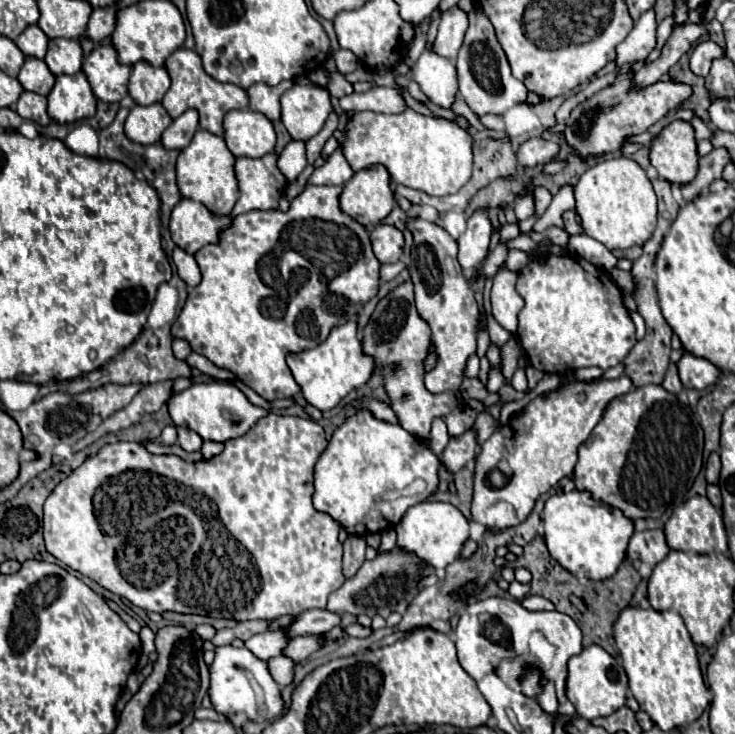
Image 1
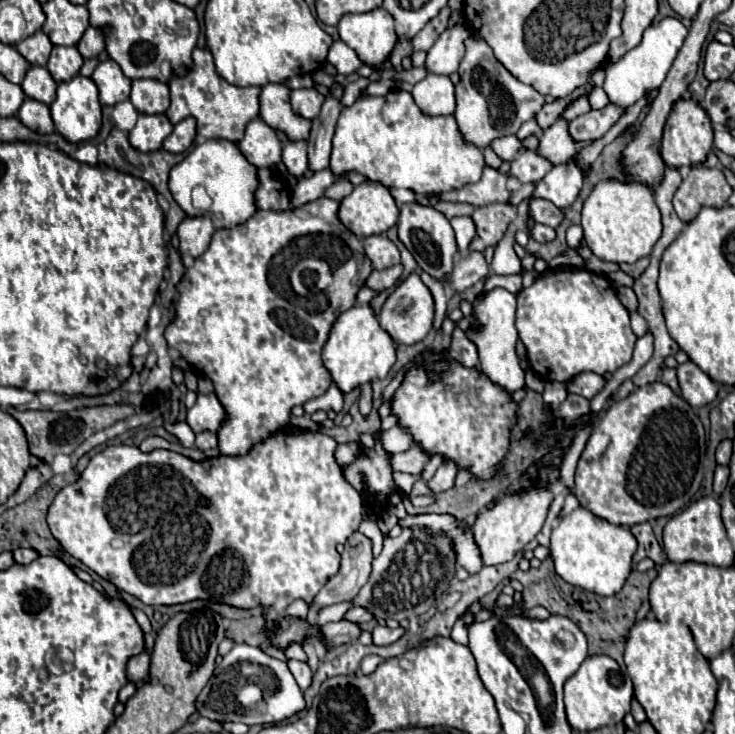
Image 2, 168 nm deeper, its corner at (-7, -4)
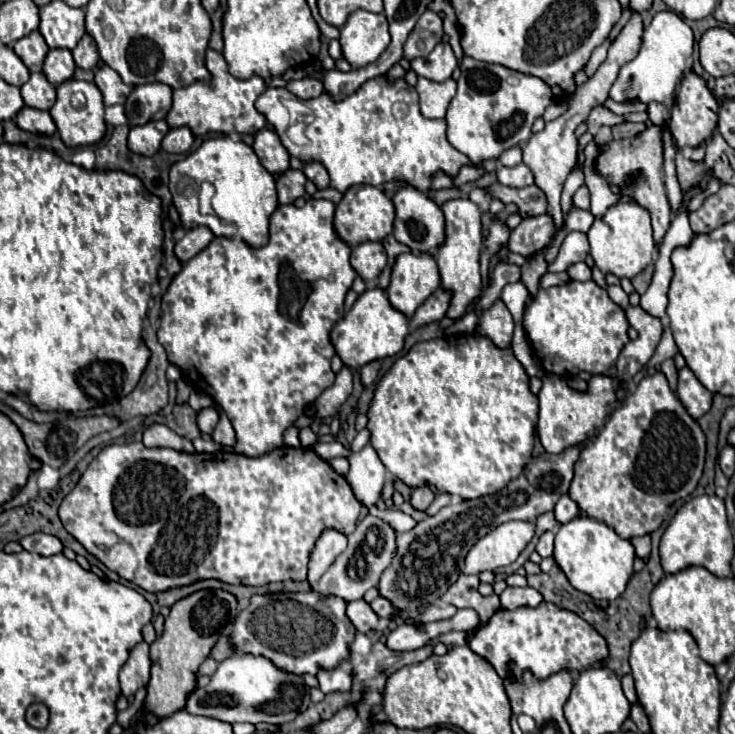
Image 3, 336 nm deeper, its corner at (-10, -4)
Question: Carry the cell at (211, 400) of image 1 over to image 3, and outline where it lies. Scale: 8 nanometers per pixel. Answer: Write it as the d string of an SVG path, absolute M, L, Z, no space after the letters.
M209 407L209 409L203 409L199 411L199 417L197 417L197 425L203 433L213 433L215 425L219 421L219 413L215 407Z

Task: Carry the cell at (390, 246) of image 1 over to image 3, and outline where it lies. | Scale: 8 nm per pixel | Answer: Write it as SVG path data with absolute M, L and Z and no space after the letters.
M379 241L361 243L351 251L351 267L367 285L375 285L385 265L387 265L387 255Z

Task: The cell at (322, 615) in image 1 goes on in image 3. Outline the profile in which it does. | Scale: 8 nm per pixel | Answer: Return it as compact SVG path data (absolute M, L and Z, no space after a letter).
M377 597L371 607L375 609L375 613L379 613L379 617L391 617L393 615L393 603L385 597Z

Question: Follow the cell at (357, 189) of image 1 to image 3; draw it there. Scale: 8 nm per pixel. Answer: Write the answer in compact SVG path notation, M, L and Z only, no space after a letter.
M355 185L337 203L333 225L339 239L355 247L365 241L381 241L383 237L387 237L393 231L393 219L395 219L395 207L391 205L391 199L385 195L383 189L373 185Z

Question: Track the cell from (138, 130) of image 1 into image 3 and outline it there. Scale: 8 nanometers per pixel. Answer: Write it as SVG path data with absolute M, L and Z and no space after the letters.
M165 119L149 121L147 125L141 125L141 127L131 127L127 147L137 155L151 157L159 151L161 139L167 135L167 131L169 131L169 125Z

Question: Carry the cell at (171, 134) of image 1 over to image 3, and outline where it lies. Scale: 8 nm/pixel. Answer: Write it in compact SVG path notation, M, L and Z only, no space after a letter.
M179 127L179 129L171 129L165 137L163 137L163 149L169 153L185 153L189 151L189 147L193 145L193 133L187 127Z

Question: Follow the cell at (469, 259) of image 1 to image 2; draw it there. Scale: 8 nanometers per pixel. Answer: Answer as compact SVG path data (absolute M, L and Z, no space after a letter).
M470 251L466 257L460 257L456 261L452 277L448 281L460 293L466 287L474 285L476 281L484 279L488 275L488 271L490 269L488 269L488 263L484 259L484 253L482 251Z

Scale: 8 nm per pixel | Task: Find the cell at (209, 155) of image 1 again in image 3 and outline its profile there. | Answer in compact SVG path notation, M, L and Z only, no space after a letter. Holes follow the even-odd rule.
M231 137L207 139L197 151L193 151L183 161L177 161L169 171L169 191L173 195L173 205L179 211L183 229L193 229L199 225L209 227L217 237L237 239L245 245L257 249L269 241L269 217L277 209L277 193L273 175L263 169L253 147ZM203 181L215 185L213 209L217 217L205 217L197 209L197 191ZM223 213L223 215L221 215ZM225 219L225 223L221 223Z

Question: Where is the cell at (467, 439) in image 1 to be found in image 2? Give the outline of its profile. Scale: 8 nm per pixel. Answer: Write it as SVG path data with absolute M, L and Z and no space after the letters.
M442 461L442 465L438 467L436 475L428 481L428 485L430 485L430 489L432 489L434 493L452 489L452 487L454 487L454 481L456 481L456 475L458 475L458 465L456 465L456 461Z

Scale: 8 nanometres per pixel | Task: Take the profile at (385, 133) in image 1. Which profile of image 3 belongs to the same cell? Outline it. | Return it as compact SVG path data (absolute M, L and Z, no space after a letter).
M379 75L367 79L355 93L347 95L341 101L333 101L327 91L317 99L303 101L315 115L315 121L305 129L305 135L311 141L311 145L305 147L295 145L287 137L289 113L281 105L281 99L291 99L291 93L287 89L269 87L255 101L255 109L265 115L265 119L293 157L301 159L303 163L321 163L329 171L331 187L341 193L359 183L379 187L395 179L403 179L409 185L427 191L431 187L433 173L445 171L447 175L455 177L459 173L459 167L471 163L447 141L445 119L425 119L421 115L419 95L411 85L405 83L405 79L387 81L385 75Z

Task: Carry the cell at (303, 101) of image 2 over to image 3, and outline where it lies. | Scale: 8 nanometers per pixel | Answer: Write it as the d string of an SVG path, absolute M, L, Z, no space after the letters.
M303 77L297 81L289 81L287 89L297 95L299 99L311 99L311 97L319 97L319 93L323 93L323 83L315 77Z

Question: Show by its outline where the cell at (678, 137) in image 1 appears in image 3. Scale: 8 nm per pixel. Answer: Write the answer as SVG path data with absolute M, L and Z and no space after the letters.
M689 71L675 91L675 101L671 109L669 129L677 147L687 147L687 145L695 147L705 139L709 139L717 129L717 119L719 119L717 115L719 115L719 103L713 97L713 91L707 87L707 81L699 77L695 71Z

